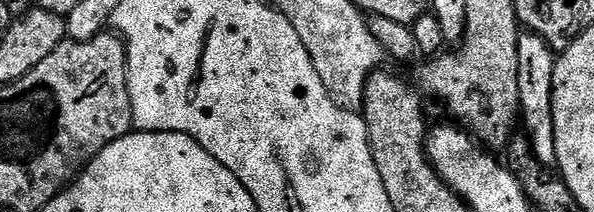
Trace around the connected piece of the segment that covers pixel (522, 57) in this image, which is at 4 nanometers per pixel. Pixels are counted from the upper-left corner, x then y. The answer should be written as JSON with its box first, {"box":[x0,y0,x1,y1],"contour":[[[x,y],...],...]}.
{"box":[518,31,558,168],"contour":[[[525,31],[518,38],[518,98],[523,135],[527,136],[533,154],[542,166],[556,168],[558,149],[554,146],[554,66],[557,53],[532,32]]]}

